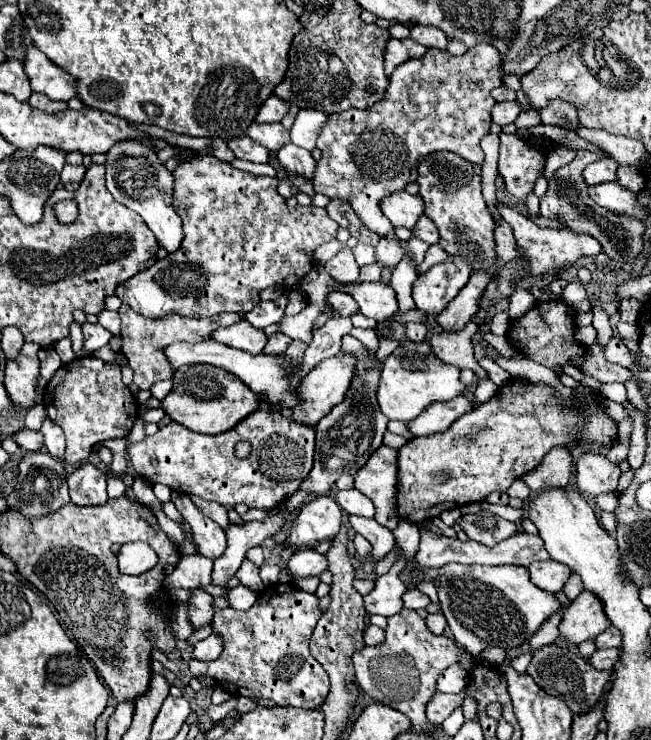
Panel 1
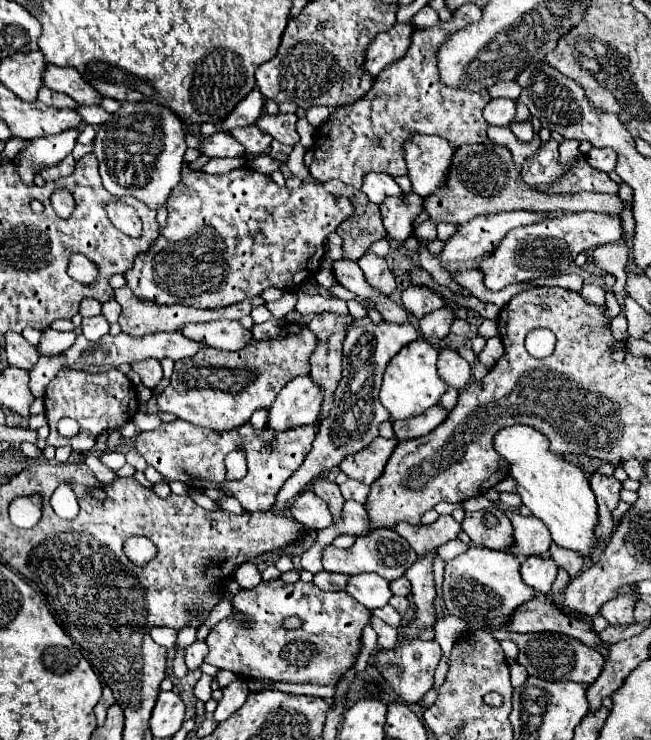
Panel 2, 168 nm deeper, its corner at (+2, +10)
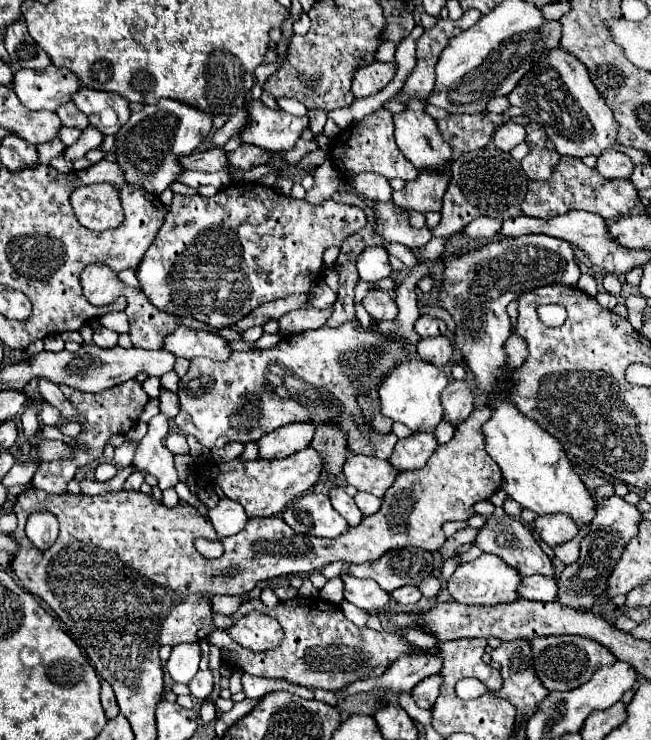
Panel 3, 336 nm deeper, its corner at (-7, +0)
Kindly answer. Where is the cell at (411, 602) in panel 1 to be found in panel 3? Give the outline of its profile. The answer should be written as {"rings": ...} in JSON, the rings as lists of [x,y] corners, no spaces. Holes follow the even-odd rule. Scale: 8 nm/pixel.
{"rings":[[[401,586],[399,590],[393,590],[391,596],[399,602],[399,604],[415,604],[421,600],[421,592],[417,586]]]}

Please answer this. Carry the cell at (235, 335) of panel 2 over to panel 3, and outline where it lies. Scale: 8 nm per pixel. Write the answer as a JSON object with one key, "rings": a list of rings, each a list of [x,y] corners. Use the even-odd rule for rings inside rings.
{"rings":[[[179,326],[173,334],[167,336],[167,342],[163,344],[165,350],[173,352],[179,358],[193,360],[197,356],[205,356],[211,360],[225,360],[231,356],[229,340],[225,340],[219,334],[211,334],[205,330],[191,330],[185,326]]]}

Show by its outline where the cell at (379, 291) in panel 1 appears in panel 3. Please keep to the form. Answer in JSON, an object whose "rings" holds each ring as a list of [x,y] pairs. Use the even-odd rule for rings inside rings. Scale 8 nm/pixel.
{"rings":[[[377,246],[367,248],[357,260],[357,270],[359,270],[361,280],[371,282],[371,284],[375,284],[383,278],[389,278],[391,266],[389,266],[389,258],[387,258],[387,250],[377,248]]]}

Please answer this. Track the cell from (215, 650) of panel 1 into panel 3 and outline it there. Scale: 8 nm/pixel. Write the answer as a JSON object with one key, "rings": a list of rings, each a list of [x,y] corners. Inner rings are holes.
{"rings":[[[199,670],[195,674],[195,678],[189,682],[189,690],[191,690],[193,696],[205,700],[213,690],[213,674],[211,674],[211,670]]]}

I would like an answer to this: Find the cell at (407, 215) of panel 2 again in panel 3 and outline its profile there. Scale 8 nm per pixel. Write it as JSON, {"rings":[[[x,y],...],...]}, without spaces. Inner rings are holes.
{"rings":[[[449,168],[443,174],[421,172],[413,182],[407,182],[401,192],[395,192],[391,202],[405,214],[413,212],[439,212],[441,198],[449,182]]]}

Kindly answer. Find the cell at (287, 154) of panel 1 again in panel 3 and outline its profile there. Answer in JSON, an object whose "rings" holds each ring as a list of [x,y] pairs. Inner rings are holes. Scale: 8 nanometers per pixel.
{"rings":[[[255,100],[251,106],[251,126],[239,138],[267,150],[291,150],[307,126],[307,116],[271,110],[263,102]]]}

